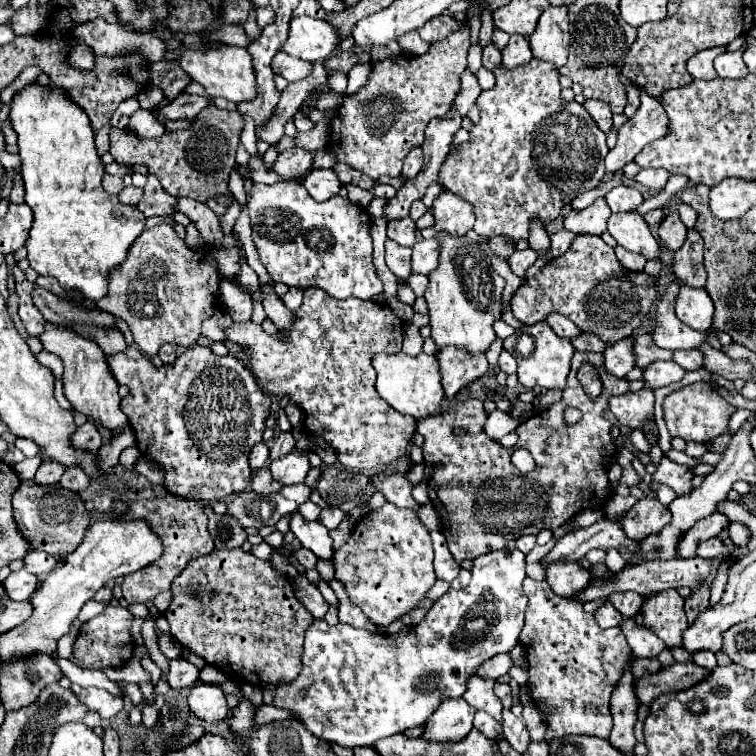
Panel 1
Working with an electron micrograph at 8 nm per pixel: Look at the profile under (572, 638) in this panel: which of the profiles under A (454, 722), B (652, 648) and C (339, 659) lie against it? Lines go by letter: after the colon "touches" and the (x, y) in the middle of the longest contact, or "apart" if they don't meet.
A: apart
B: touches (626, 641)
C: touches (525, 609)

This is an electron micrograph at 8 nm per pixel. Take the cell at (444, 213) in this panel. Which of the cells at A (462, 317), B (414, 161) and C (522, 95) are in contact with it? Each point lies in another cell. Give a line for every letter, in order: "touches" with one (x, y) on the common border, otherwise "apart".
A: touches (451, 234)
B: apart
C: touches (465, 201)

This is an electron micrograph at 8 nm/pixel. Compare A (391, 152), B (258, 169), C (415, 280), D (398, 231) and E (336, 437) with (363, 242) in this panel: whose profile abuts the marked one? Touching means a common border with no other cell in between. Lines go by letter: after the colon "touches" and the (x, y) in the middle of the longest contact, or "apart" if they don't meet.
A: apart
B: touches (270, 184)
C: apart
D: apart
E: touches (333, 296)

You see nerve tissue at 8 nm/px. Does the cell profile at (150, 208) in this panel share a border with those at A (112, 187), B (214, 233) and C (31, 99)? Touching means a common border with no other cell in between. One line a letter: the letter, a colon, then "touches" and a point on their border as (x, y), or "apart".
A: apart
B: touches (174, 205)
C: touches (140, 211)

